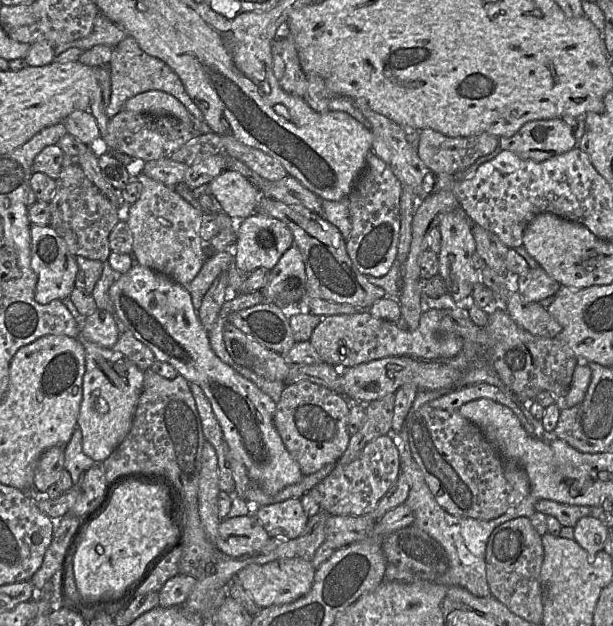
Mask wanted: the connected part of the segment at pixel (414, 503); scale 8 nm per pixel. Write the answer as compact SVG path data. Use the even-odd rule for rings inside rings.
M401 432L395 433L393 440L400 454L400 472L402 472L409 484L409 494L405 504L414 515L413 525L426 532L444 548L448 557L447 571L435 579L435 583L446 586L459 586L476 597L489 597L491 591L486 578L485 553L488 539L494 529L512 519L518 517L529 518L536 512L535 503L537 499L529 494L520 504L511 507L503 515L483 521L473 518L455 517L447 513L436 502L428 485L425 482L422 471L412 456L410 445L403 441Z

